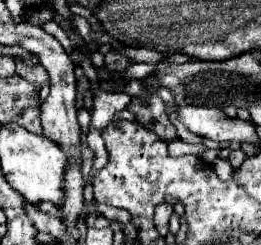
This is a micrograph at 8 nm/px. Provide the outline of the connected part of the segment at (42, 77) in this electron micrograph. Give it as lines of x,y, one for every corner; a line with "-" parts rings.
16,65
16,71
20,77
28,79
32,85
44,85
50,81
50,75
46,73
46,69
42,65
34,65
32,69
28,69
26,65

